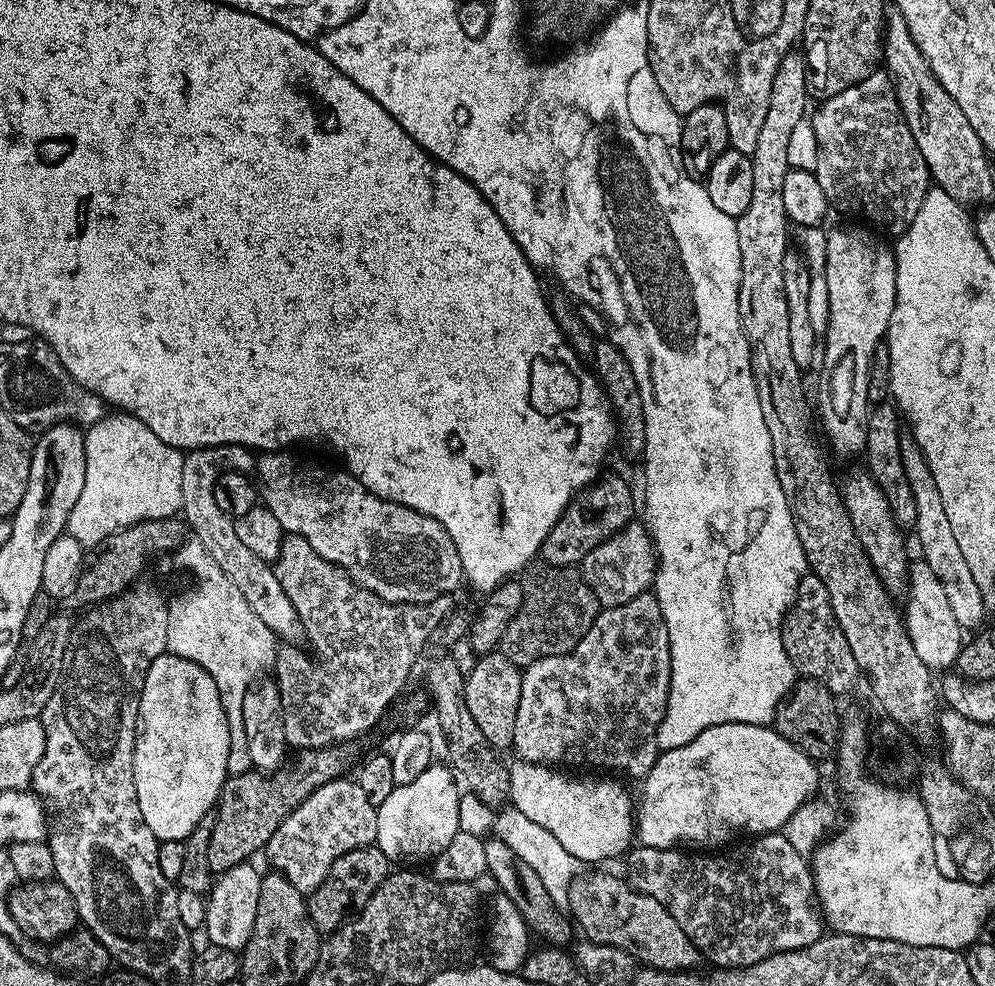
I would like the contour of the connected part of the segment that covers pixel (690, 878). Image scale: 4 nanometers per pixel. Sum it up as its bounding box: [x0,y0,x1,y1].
[627,832,826,969]

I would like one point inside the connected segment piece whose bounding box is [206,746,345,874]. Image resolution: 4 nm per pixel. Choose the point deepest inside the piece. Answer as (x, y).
(249, 812)

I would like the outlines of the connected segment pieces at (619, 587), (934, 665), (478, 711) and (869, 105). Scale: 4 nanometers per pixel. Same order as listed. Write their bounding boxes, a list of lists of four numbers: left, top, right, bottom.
[[578,522,655,609],[903,563,964,672],[464,650,522,750],[811,74,930,230]]

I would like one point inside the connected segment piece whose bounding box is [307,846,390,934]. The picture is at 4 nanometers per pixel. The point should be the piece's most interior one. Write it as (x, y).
(351, 882)

